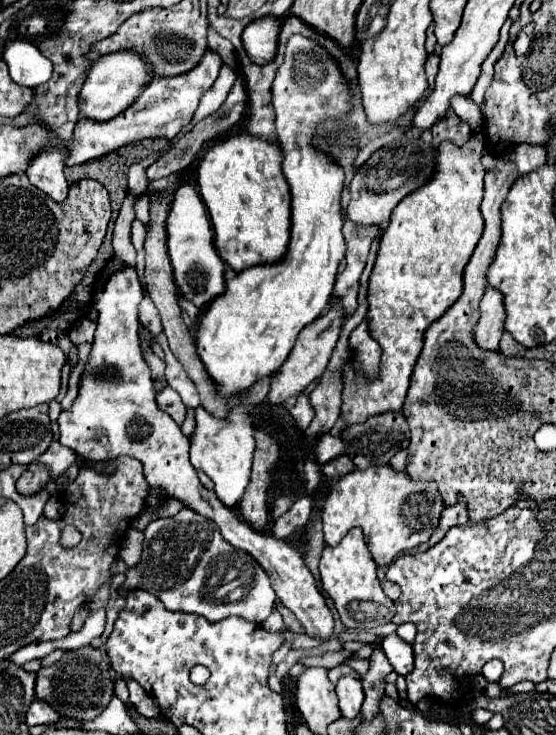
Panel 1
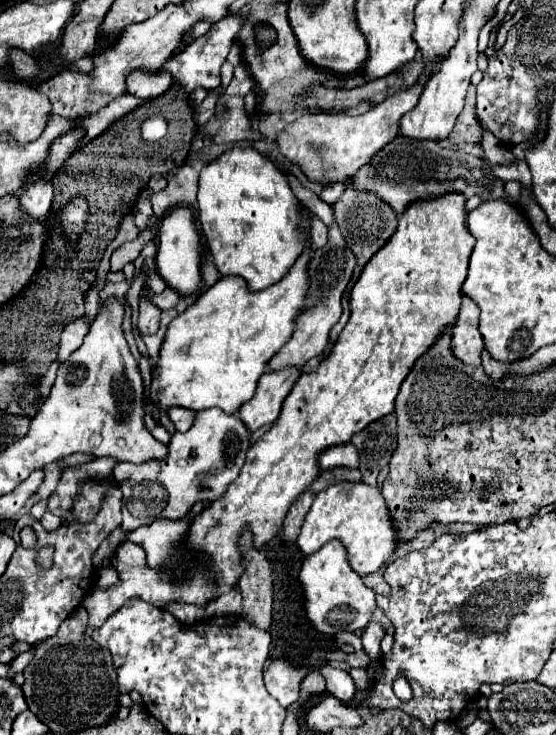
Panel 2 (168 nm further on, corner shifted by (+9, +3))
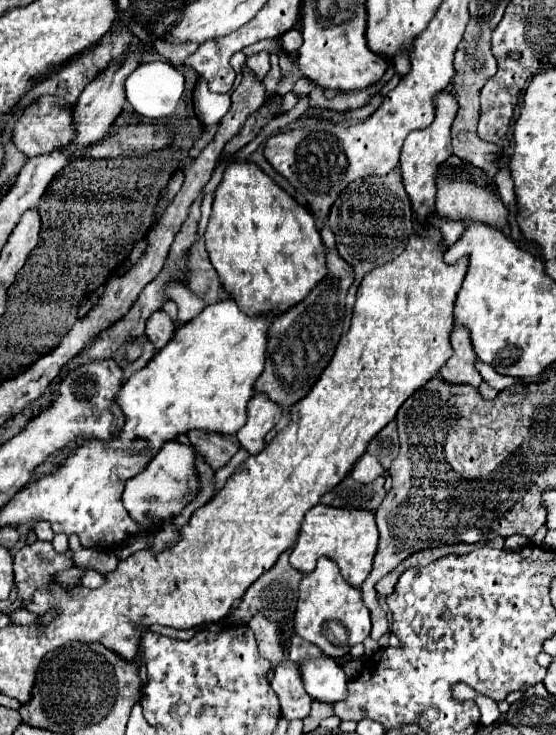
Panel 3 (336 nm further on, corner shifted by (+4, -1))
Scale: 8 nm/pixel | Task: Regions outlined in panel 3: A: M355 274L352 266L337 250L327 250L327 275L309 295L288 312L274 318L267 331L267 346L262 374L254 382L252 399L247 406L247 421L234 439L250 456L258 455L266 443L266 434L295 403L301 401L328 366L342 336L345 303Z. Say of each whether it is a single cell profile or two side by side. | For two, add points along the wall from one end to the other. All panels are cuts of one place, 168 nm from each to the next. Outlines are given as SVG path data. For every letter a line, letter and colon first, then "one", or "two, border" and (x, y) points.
A: two, border (255, 393), (262, 392), (286, 411)

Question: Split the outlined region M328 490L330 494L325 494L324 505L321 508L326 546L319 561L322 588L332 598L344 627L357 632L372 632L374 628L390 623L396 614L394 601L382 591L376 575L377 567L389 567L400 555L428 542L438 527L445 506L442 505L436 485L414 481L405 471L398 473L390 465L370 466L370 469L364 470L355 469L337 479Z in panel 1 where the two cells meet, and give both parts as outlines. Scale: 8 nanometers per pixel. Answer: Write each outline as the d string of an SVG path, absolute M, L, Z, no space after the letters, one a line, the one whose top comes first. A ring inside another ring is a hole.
M390 465L370 466L370 469L364 470L355 469L337 479L328 490L330 490L330 494L325 494L324 505L321 508L325 546L337 546L337 543L348 534L350 529L359 528L363 531L367 550L369 550L370 557L377 567L389 567L392 561L398 559L400 555L404 555L418 545L428 542L428 539L438 527L440 515L445 509L436 485L414 481L408 474L405 474L405 471L398 473Z
M350 529L337 546L326 546L323 551L319 561L322 588L332 598L344 627L357 632L372 632L374 628L390 623L396 614L394 601L382 591L376 575L377 565L367 550L363 531Z

